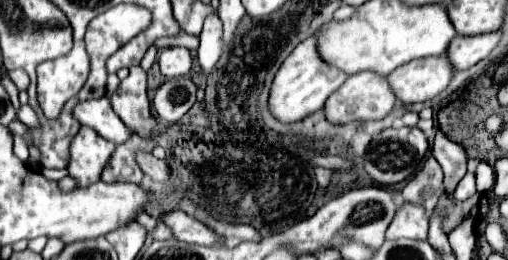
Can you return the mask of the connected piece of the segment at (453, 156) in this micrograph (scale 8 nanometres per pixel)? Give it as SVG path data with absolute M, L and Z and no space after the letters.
M437 131L431 153L439 161L439 165L443 167L443 173L445 173L445 189L449 191L449 195L453 195L459 179L467 171L467 155L465 155L465 149L461 145L457 145L457 143L449 141L441 131Z

